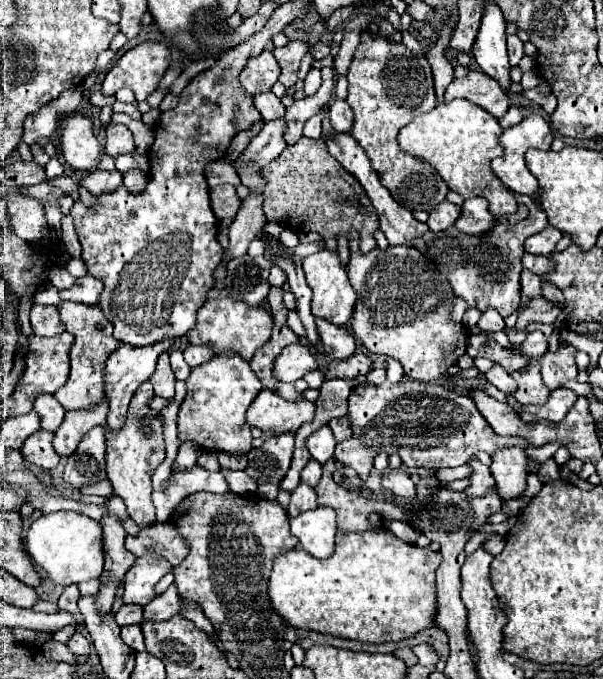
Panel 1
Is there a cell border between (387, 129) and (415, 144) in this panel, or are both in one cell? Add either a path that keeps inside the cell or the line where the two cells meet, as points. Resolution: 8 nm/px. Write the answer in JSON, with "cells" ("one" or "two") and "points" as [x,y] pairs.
{"cells":"two","points":[[433,109],[431,112],[415,118],[410,124],[401,128],[401,131],[398,133],[398,141],[402,151],[426,160],[441,175]]}

